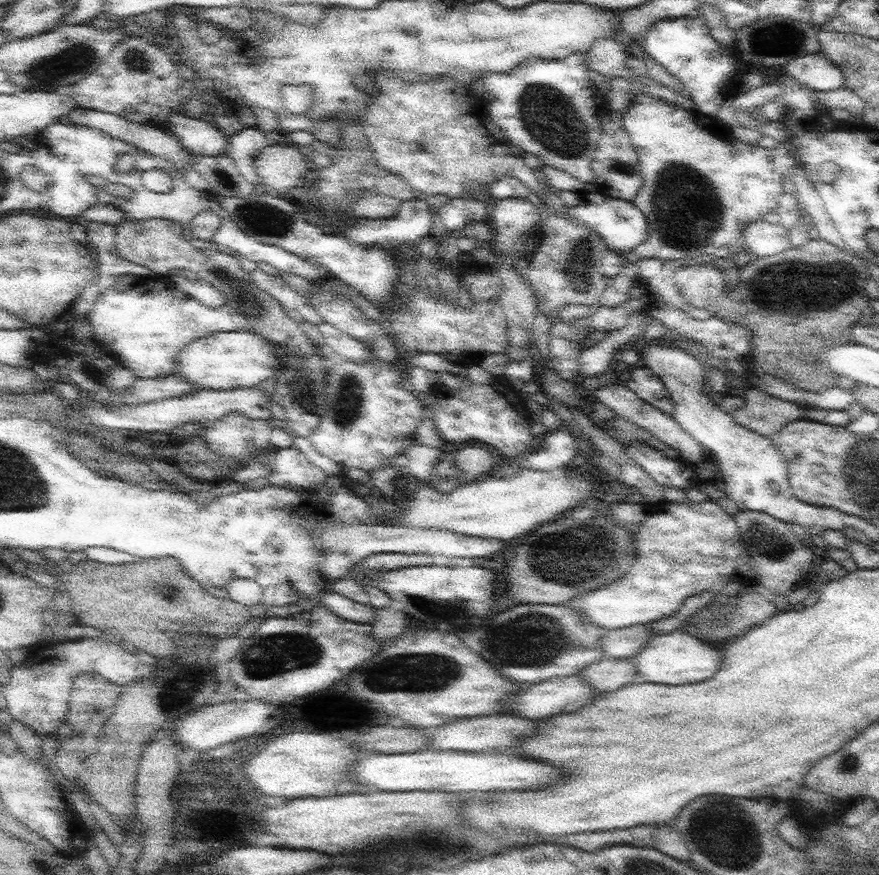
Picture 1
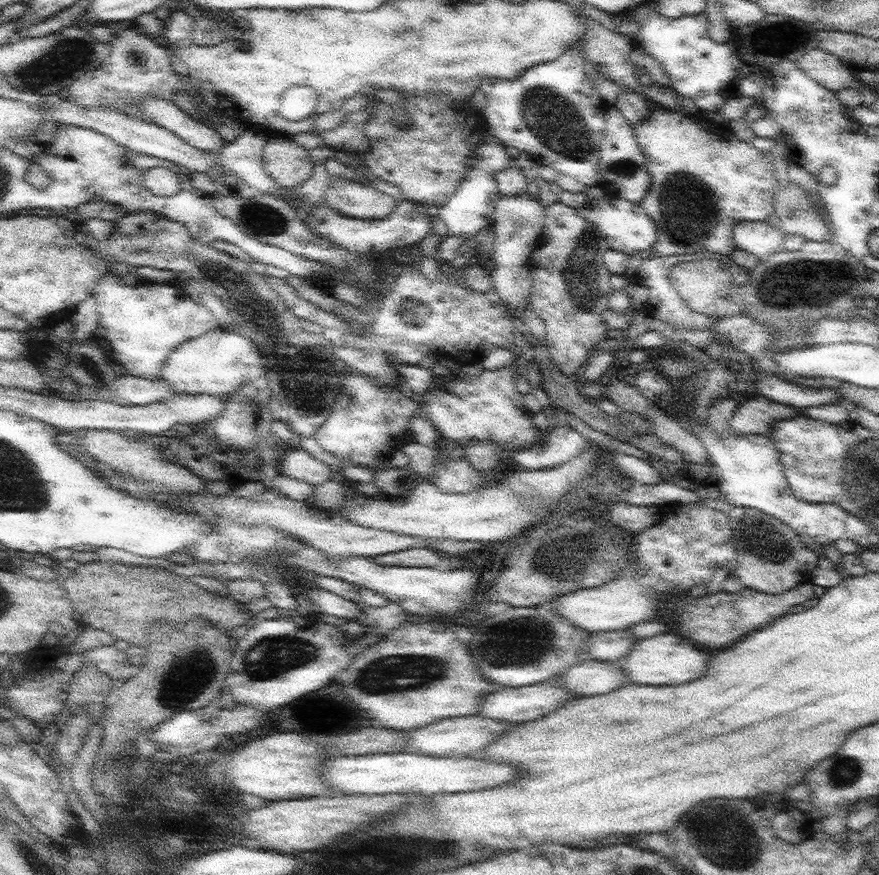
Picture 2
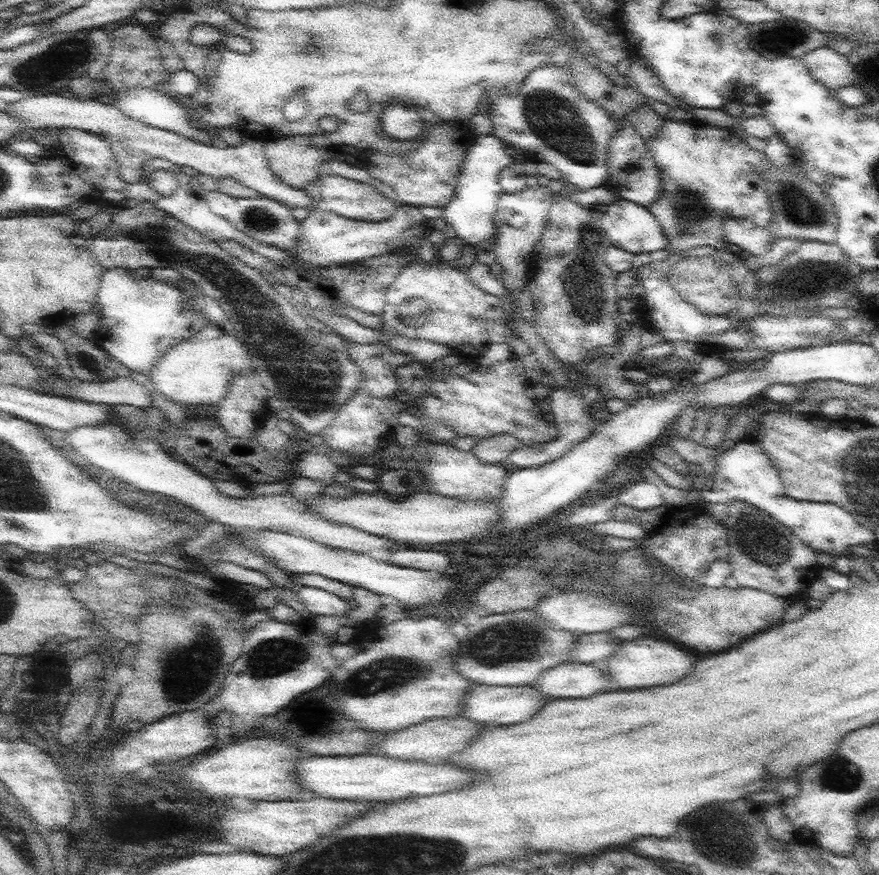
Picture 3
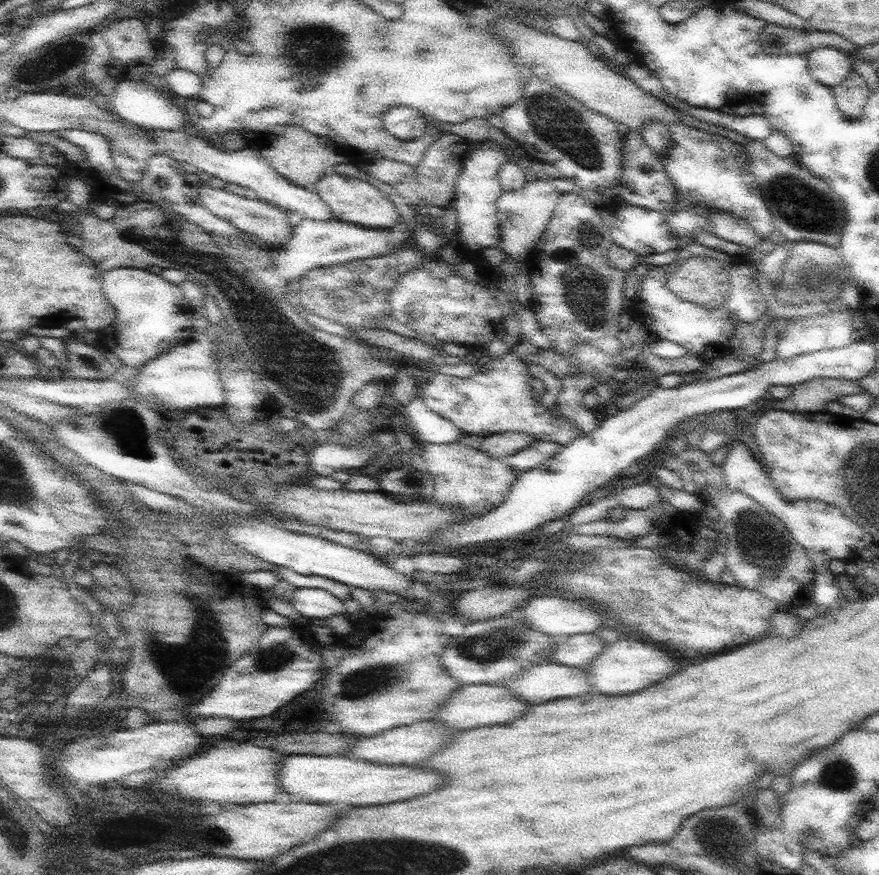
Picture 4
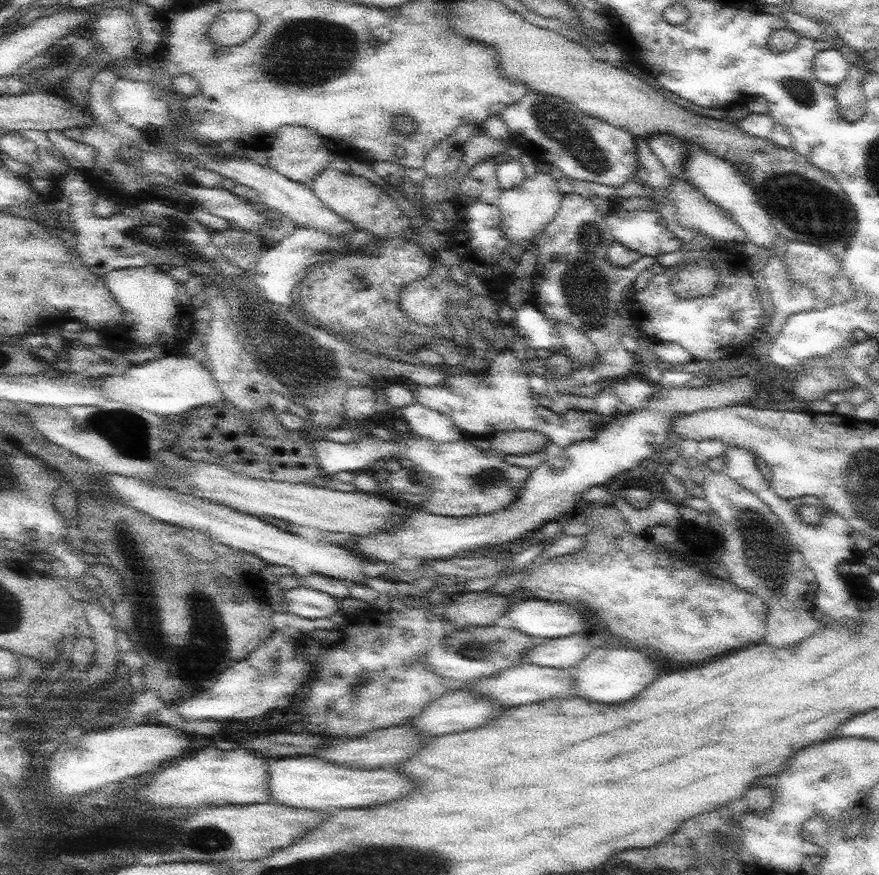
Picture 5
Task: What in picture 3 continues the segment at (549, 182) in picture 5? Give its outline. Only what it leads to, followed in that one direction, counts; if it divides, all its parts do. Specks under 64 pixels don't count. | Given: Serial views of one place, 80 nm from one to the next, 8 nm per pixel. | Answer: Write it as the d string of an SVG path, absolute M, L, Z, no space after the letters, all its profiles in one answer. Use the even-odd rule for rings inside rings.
M548 186L537 188L527 187L518 193L505 193L500 197L494 224L496 225L497 237L494 240L496 262L502 266L502 284L507 292L513 290L516 296L521 293L527 284L527 272L532 252L536 244L540 242L546 223L549 219L550 207L555 200Z

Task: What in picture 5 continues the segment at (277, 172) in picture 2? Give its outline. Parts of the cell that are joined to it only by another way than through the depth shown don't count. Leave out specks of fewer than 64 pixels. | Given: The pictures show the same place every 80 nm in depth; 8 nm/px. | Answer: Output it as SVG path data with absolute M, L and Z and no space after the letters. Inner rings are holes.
M284 126L278 130L272 144L265 149L269 165L287 176L294 182L309 185L314 184L314 179L328 166L332 160L333 151L322 143L322 137L310 127Z

